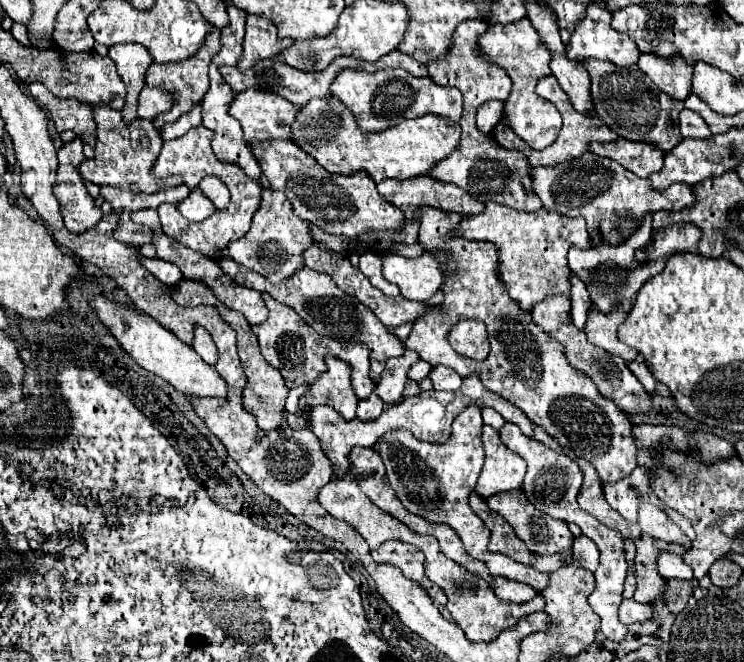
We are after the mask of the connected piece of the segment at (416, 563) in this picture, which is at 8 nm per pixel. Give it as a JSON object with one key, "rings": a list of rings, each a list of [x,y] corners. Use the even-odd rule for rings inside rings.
{"rings":[[[389,541],[389,543],[383,543],[379,549],[371,551],[371,555],[377,563],[391,563],[391,565],[399,567],[405,577],[417,581],[435,601],[441,599],[443,591],[427,579],[427,575],[423,571],[425,555],[421,551],[417,551],[417,547],[403,543],[403,541]]]}

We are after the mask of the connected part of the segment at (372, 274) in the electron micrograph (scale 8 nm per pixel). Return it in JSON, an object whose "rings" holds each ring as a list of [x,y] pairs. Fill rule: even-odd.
{"rings":[[[367,251],[367,253],[361,255],[361,265],[359,265],[359,269],[361,269],[361,273],[371,281],[373,287],[381,289],[385,295],[397,297],[397,295],[399,295],[399,287],[393,285],[391,281],[387,281],[387,279],[383,277],[383,273],[381,273],[381,259],[383,259],[383,257],[381,257],[379,253]]]}

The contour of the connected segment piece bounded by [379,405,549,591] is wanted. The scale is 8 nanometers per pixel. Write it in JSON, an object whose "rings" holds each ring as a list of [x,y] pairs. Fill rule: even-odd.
{"rings":[[[469,405],[461,415],[455,417],[452,423],[451,437],[443,445],[429,445],[421,443],[413,437],[411,431],[395,429],[381,437],[379,441],[379,455],[387,469],[387,479],[401,503],[415,515],[433,521],[433,523],[445,523],[457,531],[461,537],[465,551],[473,555],[475,559],[481,559],[487,563],[489,571],[493,575],[501,575],[513,581],[521,581],[531,585],[535,591],[543,591],[549,587],[549,573],[537,571],[533,565],[525,565],[519,561],[513,561],[511,557],[503,553],[493,553],[487,549],[489,545],[489,527],[473,513],[469,507],[469,491],[473,489],[481,467],[483,467],[483,445],[481,445],[481,409]]]}

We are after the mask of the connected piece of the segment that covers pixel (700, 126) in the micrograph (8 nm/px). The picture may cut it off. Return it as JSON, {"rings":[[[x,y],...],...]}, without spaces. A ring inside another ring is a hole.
{"rings":[[[683,109],[679,113],[679,127],[681,127],[681,135],[683,137],[701,139],[701,137],[709,137],[711,135],[711,131],[709,131],[707,123],[703,121],[703,117],[697,115],[695,111],[689,111],[689,109]]]}

